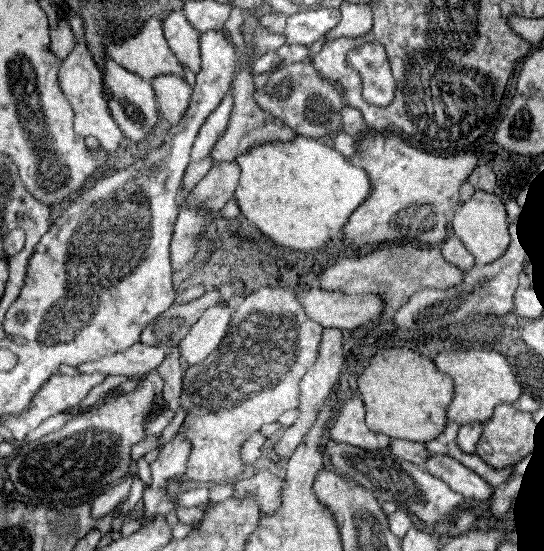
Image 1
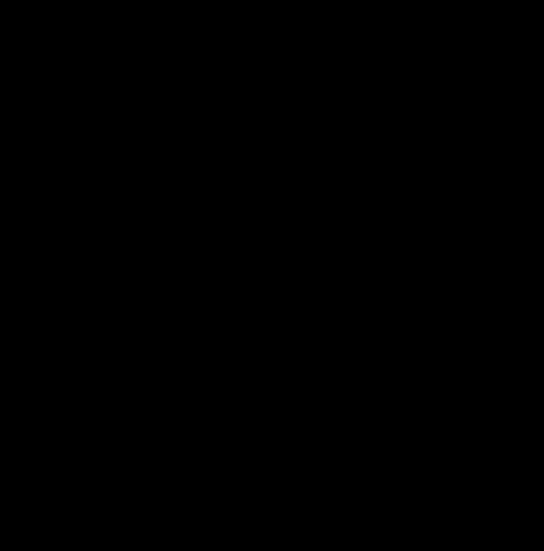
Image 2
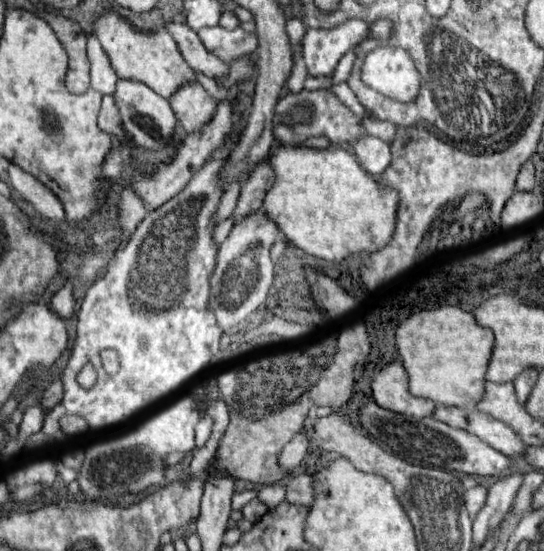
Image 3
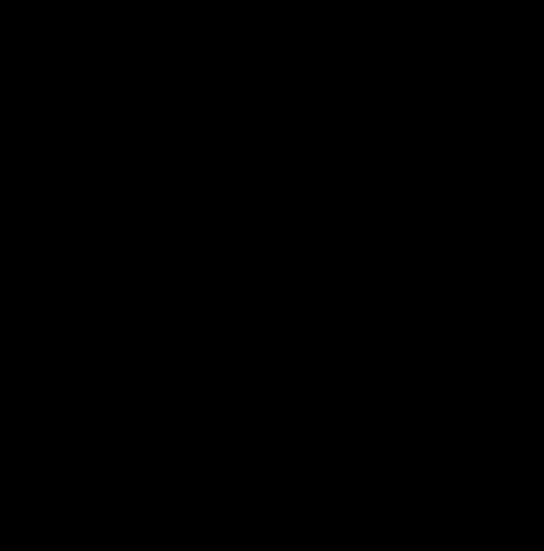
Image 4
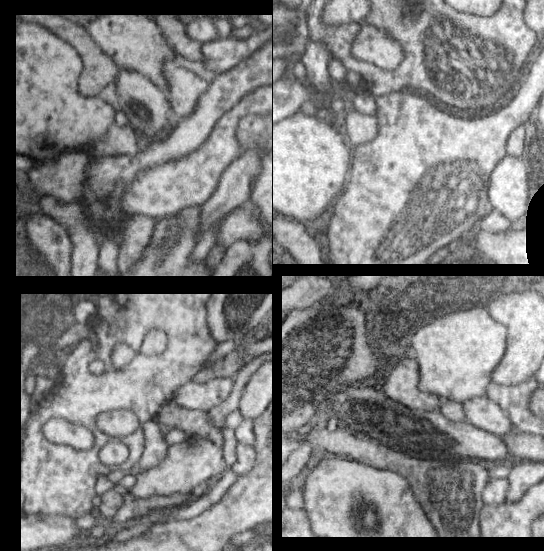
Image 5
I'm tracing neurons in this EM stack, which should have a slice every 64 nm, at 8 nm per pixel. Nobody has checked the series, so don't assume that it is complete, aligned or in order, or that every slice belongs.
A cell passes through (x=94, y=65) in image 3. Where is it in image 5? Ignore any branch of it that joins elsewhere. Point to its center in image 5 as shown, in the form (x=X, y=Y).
(x=109, y=94)

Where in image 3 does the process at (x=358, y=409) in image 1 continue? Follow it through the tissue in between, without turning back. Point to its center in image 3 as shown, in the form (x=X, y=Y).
(x=390, y=387)

